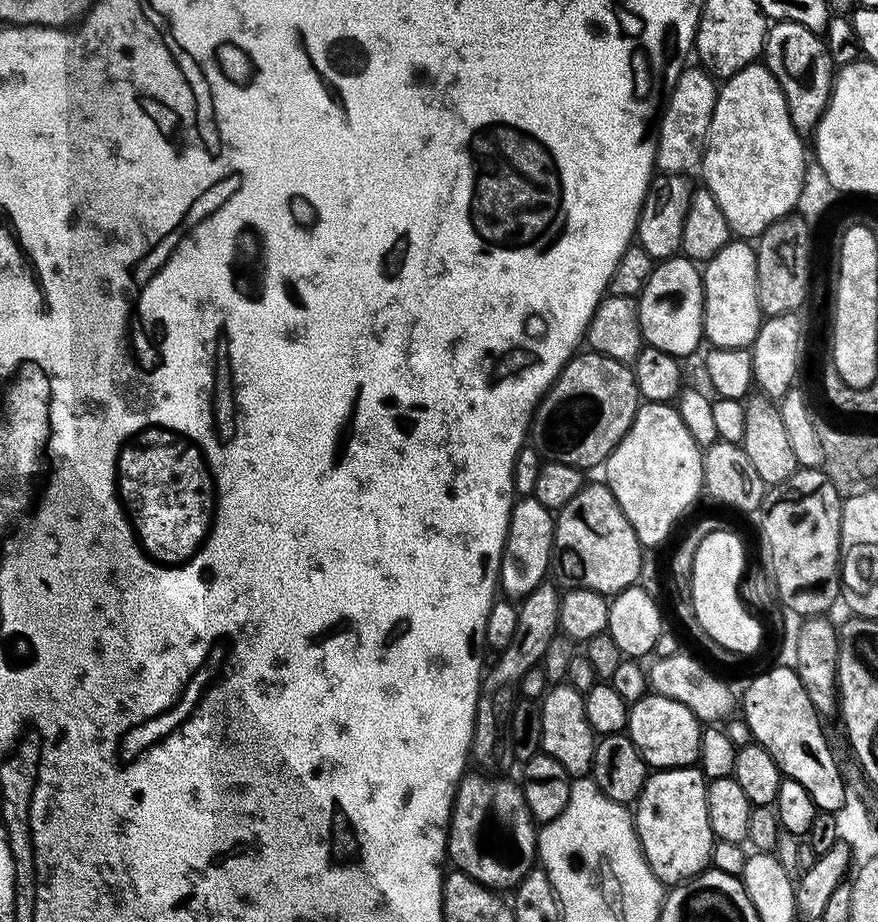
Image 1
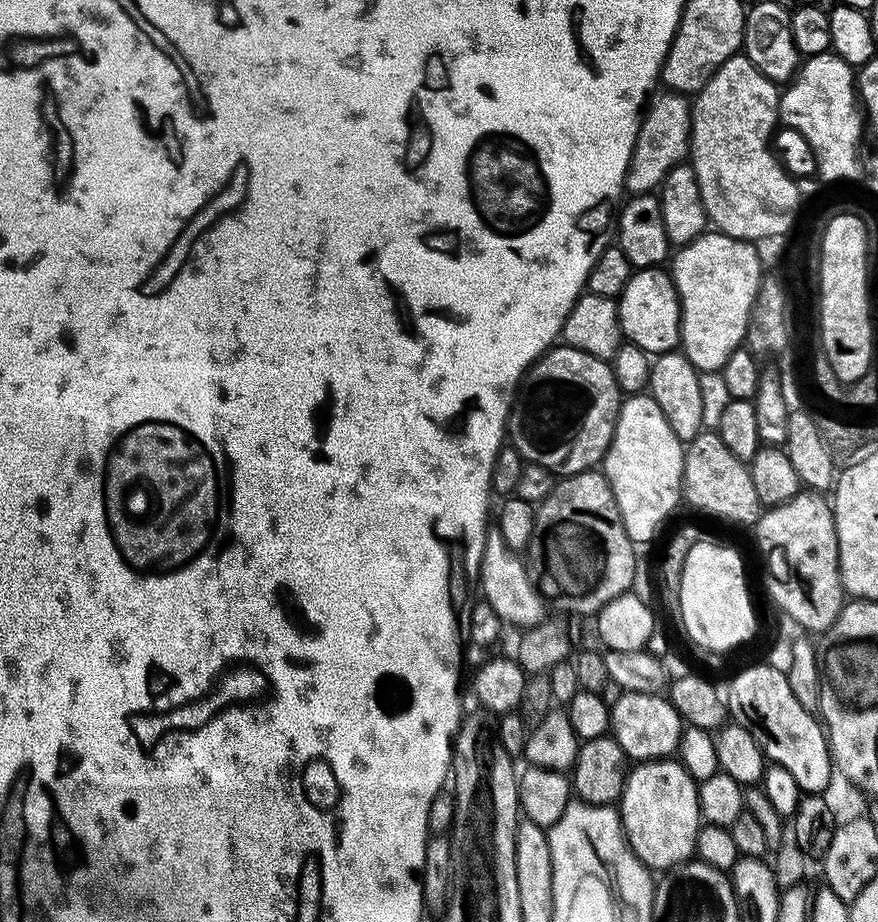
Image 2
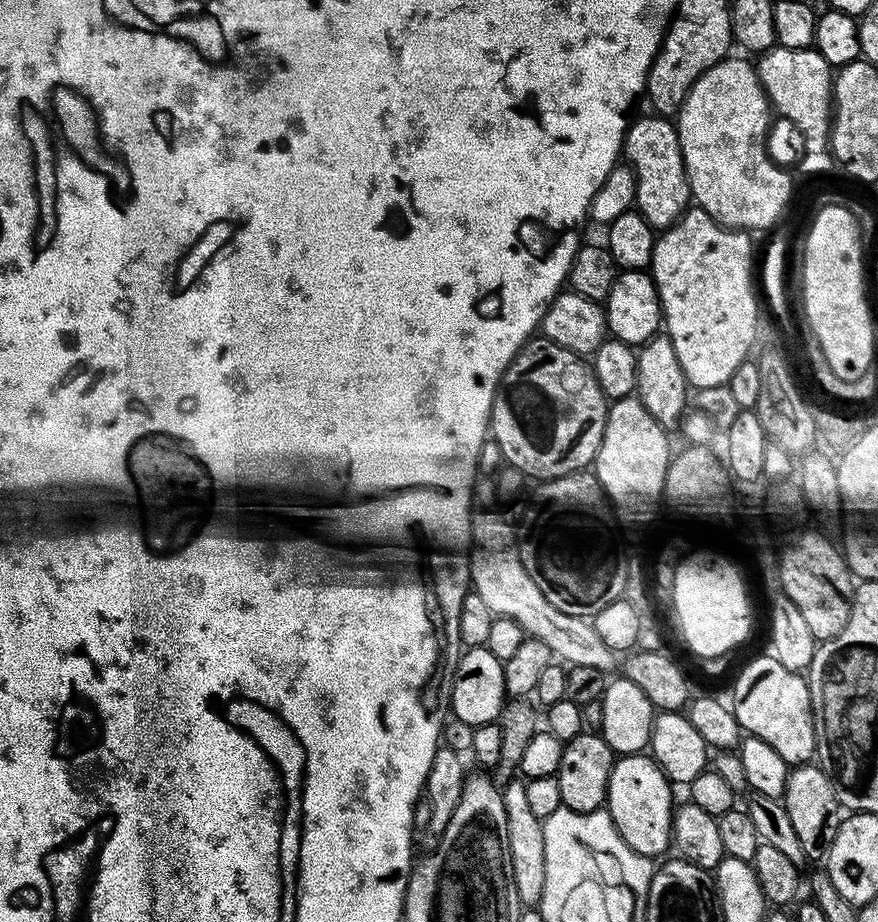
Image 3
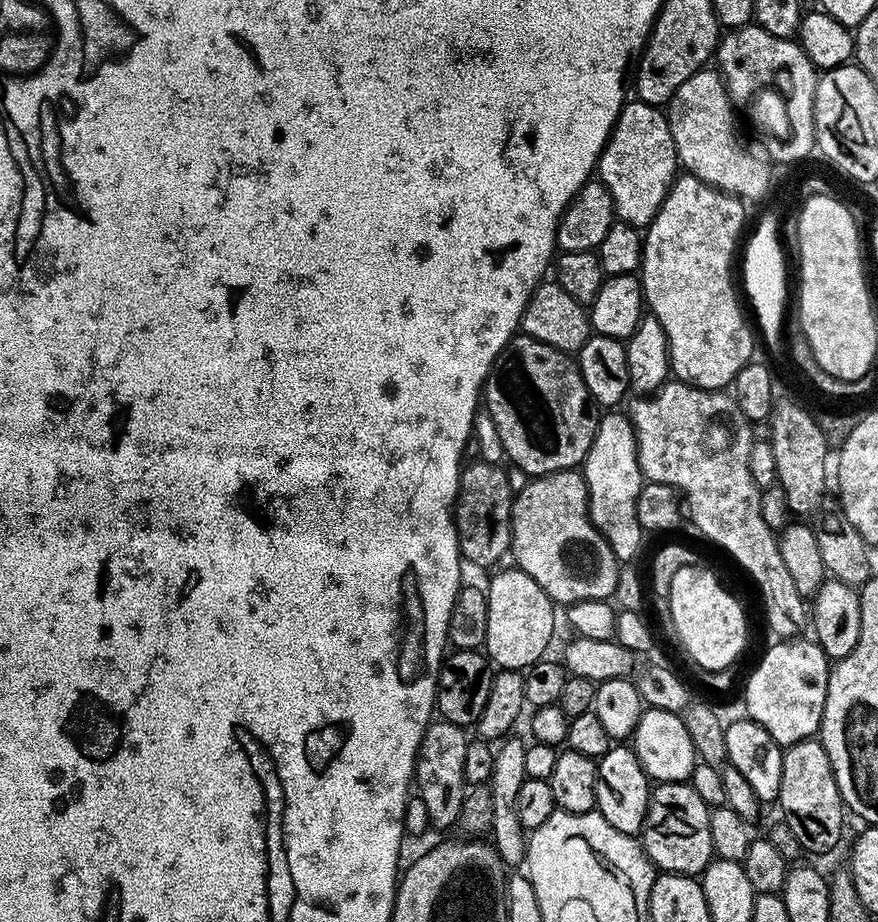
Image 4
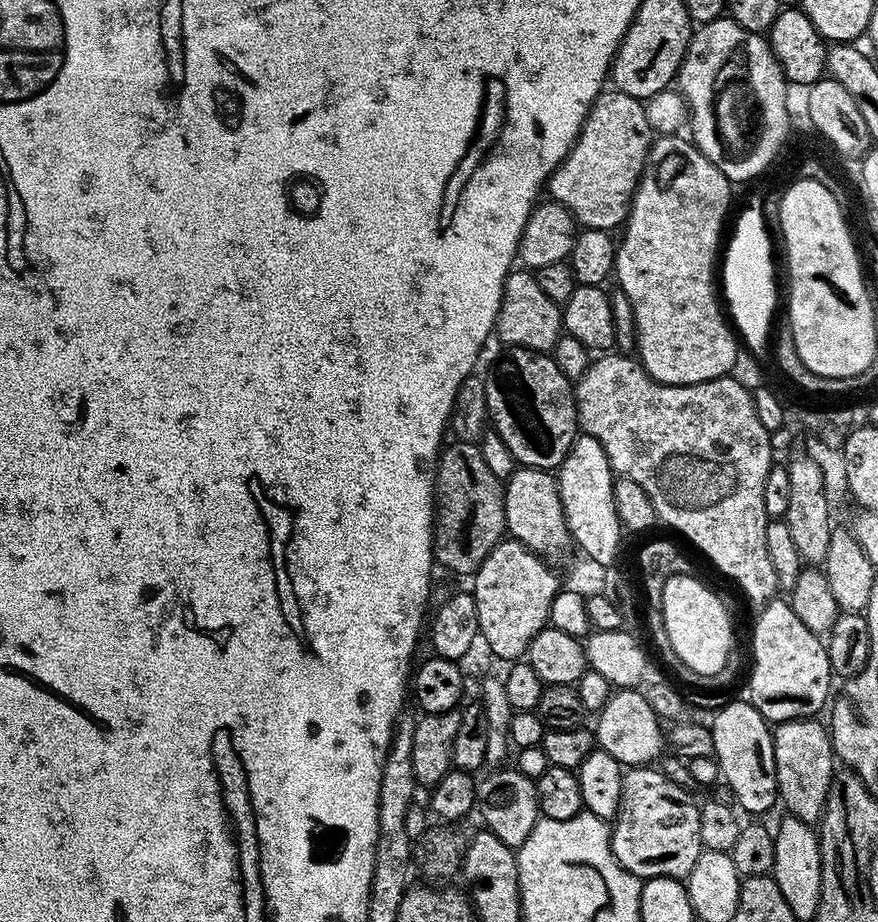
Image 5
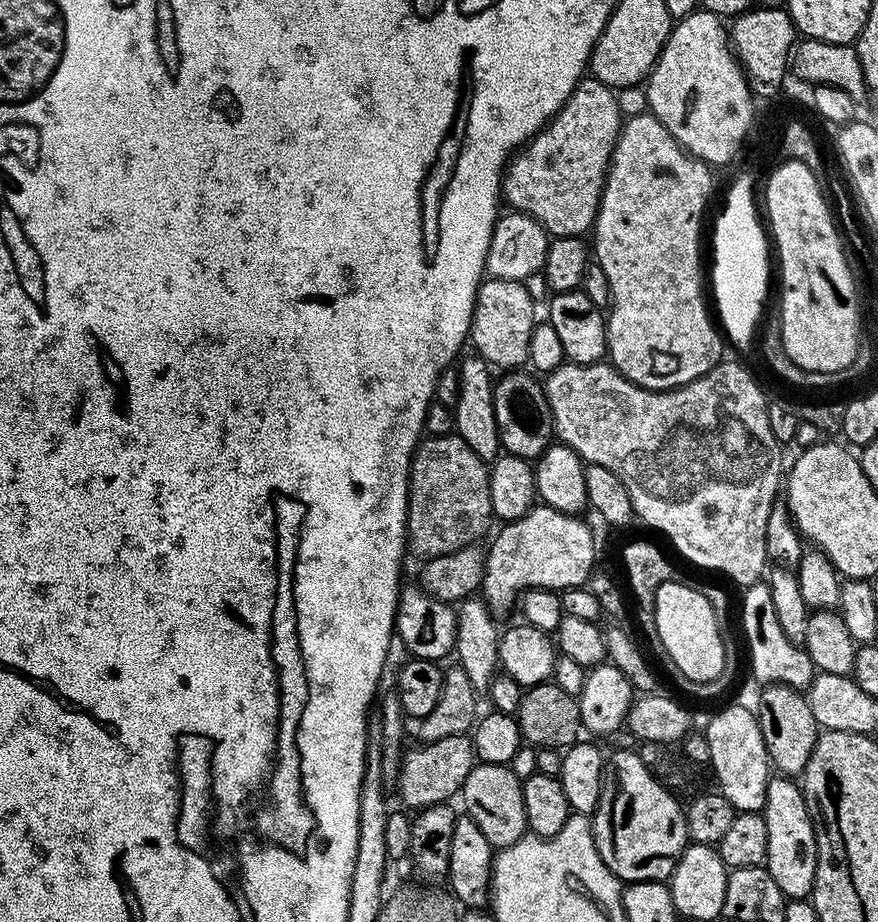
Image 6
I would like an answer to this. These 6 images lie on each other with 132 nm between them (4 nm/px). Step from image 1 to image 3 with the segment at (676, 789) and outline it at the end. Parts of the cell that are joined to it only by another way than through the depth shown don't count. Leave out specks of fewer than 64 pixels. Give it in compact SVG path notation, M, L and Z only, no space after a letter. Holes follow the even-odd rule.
M624 754L612 765L606 811L620 836L640 856L660 856L674 840L673 785L648 754Z

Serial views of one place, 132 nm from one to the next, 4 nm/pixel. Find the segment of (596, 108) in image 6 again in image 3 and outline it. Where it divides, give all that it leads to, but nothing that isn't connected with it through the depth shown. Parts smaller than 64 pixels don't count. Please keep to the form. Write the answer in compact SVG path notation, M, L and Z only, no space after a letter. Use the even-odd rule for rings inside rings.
M651 114L645 120L631 121L624 133L623 155L628 156L636 174L635 207L644 215L653 230L672 230L677 227L680 215L693 203L692 184L684 165L684 155L680 149L680 137L671 119Z

